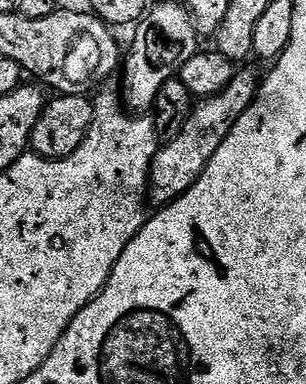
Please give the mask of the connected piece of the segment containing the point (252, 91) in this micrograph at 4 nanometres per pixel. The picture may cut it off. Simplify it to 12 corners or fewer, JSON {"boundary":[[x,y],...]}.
{"boundary":[[235,71],[199,99],[159,147],[148,196],[165,206],[204,174],[258,96],[260,76]]}

